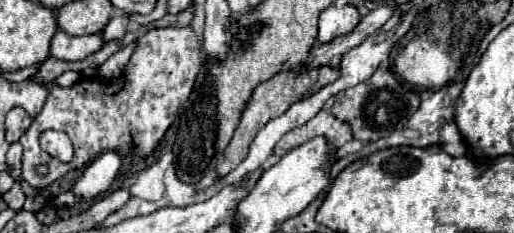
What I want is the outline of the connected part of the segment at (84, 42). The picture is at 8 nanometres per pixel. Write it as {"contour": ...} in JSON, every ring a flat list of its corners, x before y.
{"contour":[[57,30,51,40,51,56,67,62,83,60,89,54,97,52,103,46,101,34,93,36,69,36,63,30]]}

